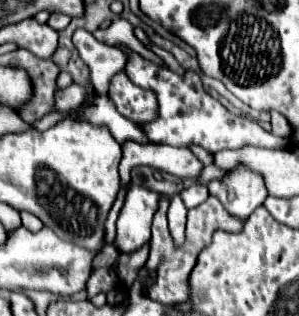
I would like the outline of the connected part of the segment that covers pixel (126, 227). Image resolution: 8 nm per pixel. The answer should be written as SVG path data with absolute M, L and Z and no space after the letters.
M135 185L127 191L123 209L117 219L117 235L113 241L119 253L133 253L149 243L151 219L157 209L157 201L159 193L145 187Z

